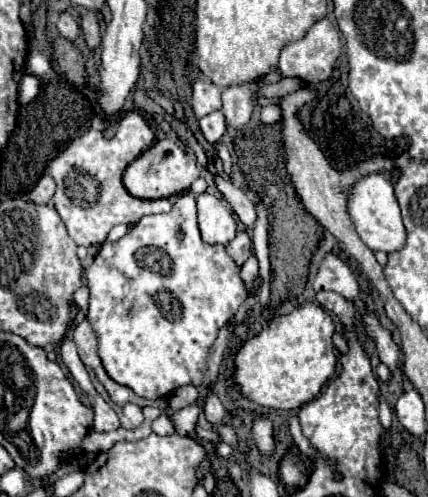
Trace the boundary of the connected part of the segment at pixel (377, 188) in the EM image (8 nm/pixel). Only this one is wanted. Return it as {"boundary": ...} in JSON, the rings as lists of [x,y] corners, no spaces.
{"boundary":[[[378,172],[378,174],[368,174],[368,176],[360,178],[346,190],[346,198],[348,198],[348,214],[356,226],[356,232],[370,250],[382,250],[388,254],[388,252],[396,252],[396,250],[400,250],[400,246],[404,246],[406,230],[402,224],[400,208],[398,208],[396,196],[394,196],[392,182],[384,174]]]}

